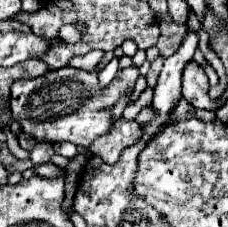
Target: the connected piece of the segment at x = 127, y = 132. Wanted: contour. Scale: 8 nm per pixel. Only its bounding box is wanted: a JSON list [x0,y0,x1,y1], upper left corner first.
[85,119,141,165]

